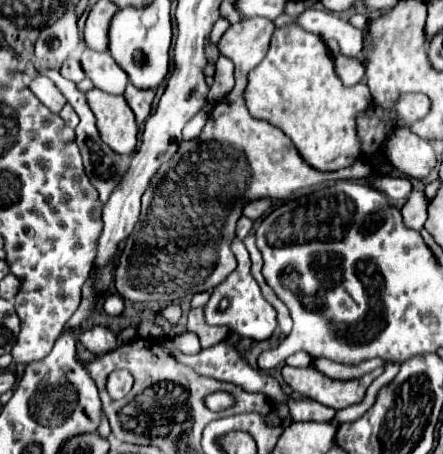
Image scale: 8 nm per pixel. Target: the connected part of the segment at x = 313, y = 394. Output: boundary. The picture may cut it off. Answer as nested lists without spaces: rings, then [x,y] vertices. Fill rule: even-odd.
[[[284,365],[282,377],[298,395],[314,399],[332,409],[344,409],[360,403],[364,399],[368,385],[383,371],[384,366],[375,369],[372,373],[366,373],[360,379],[338,381],[338,379],[326,377],[314,365],[306,365],[306,367]]]

